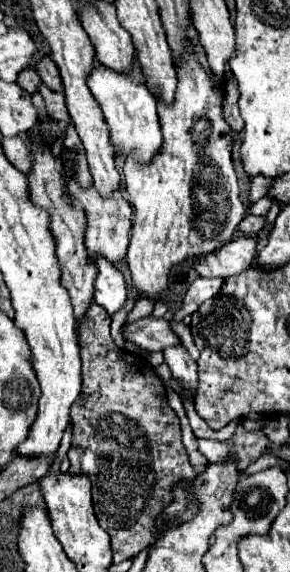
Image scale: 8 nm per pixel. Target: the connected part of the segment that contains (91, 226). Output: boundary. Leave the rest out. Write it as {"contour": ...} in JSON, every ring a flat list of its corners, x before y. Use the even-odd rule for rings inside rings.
{"contour":[[68,183,68,199,70,201,80,201,80,205,86,211,86,219,88,219,88,231,86,231,86,249,90,253,90,261,96,263,98,257,108,259,110,263,118,265,126,259,128,253,128,245,130,245,130,215,132,215,132,207,126,201,126,197,122,193,112,195,110,199,98,195,94,191,94,187,90,187,90,191,82,191,82,187,74,187,74,183]]}

